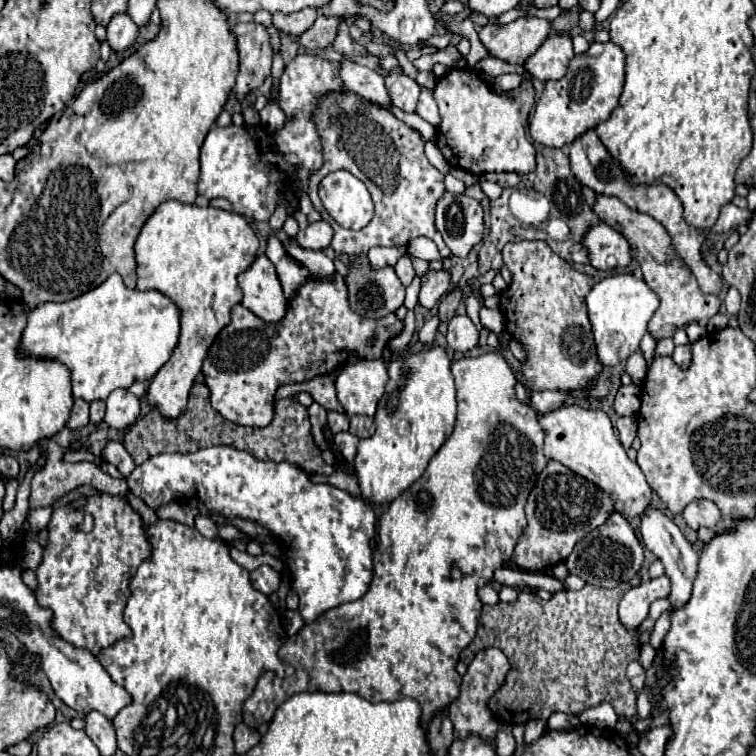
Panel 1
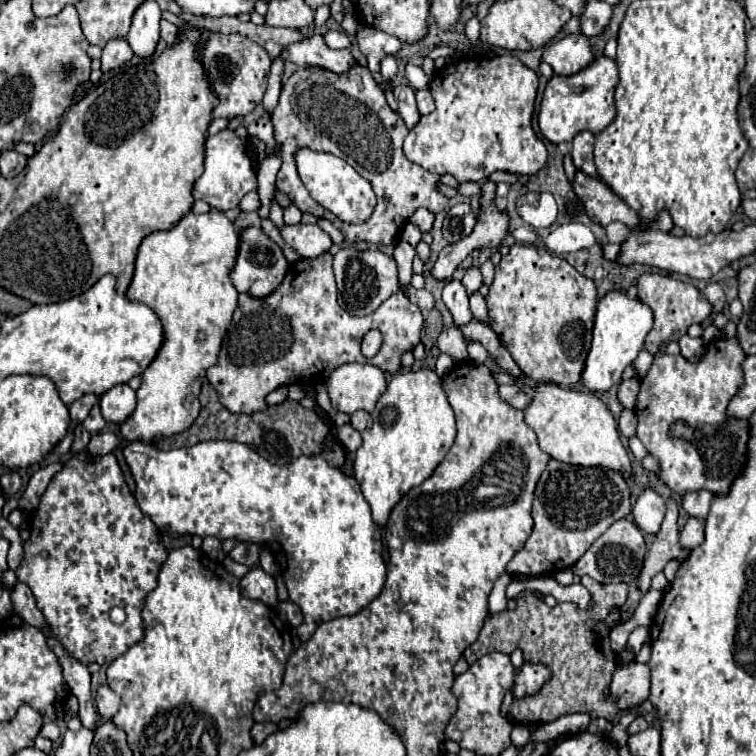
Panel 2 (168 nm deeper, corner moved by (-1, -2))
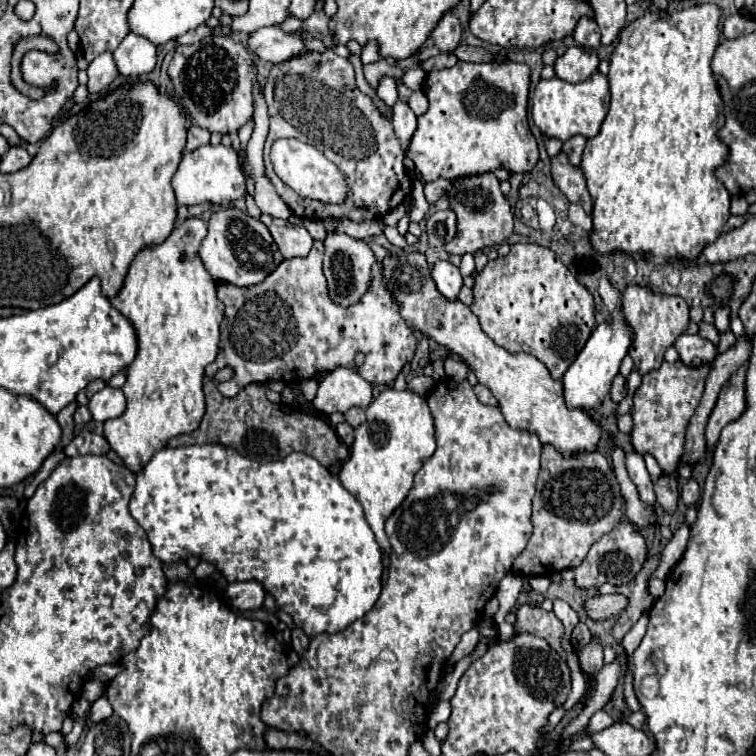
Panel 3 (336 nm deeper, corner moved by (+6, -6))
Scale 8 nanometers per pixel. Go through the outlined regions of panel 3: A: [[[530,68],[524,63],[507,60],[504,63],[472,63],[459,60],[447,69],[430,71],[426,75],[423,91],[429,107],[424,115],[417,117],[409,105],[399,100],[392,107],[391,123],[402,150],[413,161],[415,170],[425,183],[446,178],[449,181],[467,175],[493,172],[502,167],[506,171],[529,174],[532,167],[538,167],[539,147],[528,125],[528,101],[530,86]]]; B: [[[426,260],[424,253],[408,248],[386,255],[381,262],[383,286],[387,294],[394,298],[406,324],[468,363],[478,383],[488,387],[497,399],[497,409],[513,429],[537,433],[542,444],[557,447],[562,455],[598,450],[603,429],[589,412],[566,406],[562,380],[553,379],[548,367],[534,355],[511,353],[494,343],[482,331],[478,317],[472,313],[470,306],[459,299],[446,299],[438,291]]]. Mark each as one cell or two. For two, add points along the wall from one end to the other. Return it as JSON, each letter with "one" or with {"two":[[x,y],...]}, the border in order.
{"A":{"two":[[417,117],[416,128],[406,151]]},"B":"one"}

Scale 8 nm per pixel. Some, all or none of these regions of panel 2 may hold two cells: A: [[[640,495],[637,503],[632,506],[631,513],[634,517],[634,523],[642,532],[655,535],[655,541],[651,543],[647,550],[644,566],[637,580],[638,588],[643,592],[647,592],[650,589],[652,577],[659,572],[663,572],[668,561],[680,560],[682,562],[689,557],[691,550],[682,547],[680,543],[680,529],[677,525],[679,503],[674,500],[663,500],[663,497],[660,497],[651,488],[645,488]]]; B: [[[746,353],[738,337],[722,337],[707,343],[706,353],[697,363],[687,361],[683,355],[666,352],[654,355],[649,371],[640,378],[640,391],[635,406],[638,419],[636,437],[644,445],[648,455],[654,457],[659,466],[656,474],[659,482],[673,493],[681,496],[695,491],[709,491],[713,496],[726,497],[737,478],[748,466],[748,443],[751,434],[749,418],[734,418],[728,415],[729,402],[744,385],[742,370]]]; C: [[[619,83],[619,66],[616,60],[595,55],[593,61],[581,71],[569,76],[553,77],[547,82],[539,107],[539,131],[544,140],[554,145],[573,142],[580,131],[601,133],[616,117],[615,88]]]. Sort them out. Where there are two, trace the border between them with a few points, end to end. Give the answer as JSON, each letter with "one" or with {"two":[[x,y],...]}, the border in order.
{"A":{"two":[[666,500],[664,518],[658,531],[654,534]]},"B":"one","C":"one"}

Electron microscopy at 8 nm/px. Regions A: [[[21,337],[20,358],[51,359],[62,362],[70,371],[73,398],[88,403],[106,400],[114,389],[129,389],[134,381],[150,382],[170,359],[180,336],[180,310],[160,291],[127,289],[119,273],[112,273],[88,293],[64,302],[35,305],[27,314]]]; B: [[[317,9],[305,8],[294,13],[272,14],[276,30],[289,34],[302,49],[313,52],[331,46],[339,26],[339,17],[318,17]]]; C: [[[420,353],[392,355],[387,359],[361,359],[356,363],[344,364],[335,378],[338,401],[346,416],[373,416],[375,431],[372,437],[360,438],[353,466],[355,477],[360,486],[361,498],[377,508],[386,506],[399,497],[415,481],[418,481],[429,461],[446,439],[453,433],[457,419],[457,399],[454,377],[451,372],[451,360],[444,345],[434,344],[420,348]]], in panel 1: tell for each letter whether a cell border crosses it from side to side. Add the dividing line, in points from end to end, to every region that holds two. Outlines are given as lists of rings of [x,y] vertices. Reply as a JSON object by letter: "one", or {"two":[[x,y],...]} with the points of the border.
{"A":"one","B":{"two":[[317,16],[312,24],[301,33],[289,34]]},"C":{"two":[[386,359],[388,378],[384,385],[383,395],[377,401],[373,415]]}}

